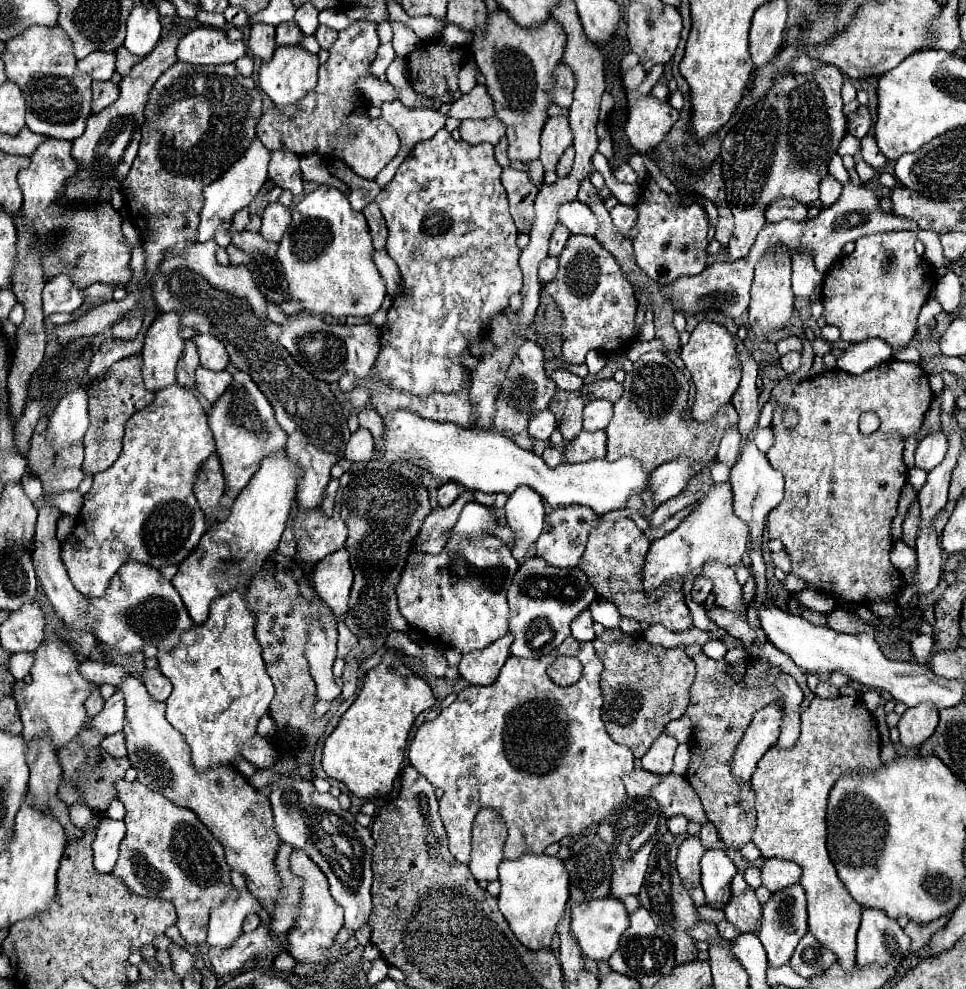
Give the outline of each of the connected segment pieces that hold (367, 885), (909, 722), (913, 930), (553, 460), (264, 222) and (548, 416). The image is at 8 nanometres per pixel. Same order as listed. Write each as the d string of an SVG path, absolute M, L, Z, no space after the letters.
M281 777L269 795L275 831L283 843L305 851L327 875L331 895L345 909L345 929L357 931L371 915L371 831L355 821L355 817L339 807L337 797L319 793L311 781L301 777Z
M931 703L907 709L897 723L897 729L901 733L901 743L905 747L919 747L927 737L933 735L937 721L939 721L939 711Z
M945 915L945 917L937 919L937 921L931 921L931 923L927 923L927 925L917 925L917 923L911 921L911 923L905 927L907 935L911 937L911 951L919 951L925 943L929 943L931 935L933 935L937 929L941 929L947 921L949 921L949 915Z
M547 447L545 453L543 453L543 461L549 465L549 467L557 467L561 461L563 461L563 453L555 447Z
M269 203L263 211L261 211L261 235L267 241L275 241L279 243L287 225L291 223L291 209L281 205L281 203Z
M543 409L543 411L535 413L535 415L531 415L527 431L535 439L549 439L549 435L555 431L555 427L557 427L555 415L549 409Z

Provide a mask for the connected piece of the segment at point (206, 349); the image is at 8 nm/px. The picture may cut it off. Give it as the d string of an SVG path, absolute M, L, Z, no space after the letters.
M195 335L193 337L197 349L199 349L199 357L201 357L201 365L205 369L211 369L211 371L223 371L229 363L229 355L223 347L223 343L213 337L213 335Z

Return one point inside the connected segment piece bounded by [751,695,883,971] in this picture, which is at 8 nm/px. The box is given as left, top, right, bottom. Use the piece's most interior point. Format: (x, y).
(838, 736)

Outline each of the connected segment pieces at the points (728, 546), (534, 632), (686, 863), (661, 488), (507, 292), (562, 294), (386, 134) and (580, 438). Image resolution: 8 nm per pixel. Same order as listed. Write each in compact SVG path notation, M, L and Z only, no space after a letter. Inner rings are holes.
M729 483L715 485L699 501L695 511L683 519L683 523L677 529L651 541L651 547L647 551L647 559L641 571L643 589L653 591L661 587L663 581L677 579L677 577L681 579L697 577L703 571L703 565L709 561L719 561L729 567L735 567L741 563L743 553L747 551L747 541L749 541L747 523L737 519L737 515L733 513L733 491Z
M539 557L523 561L507 593L511 609L509 631L515 635L511 655L539 659L541 655L547 655L549 651L559 647L563 639L571 635L571 621L575 619L575 615L585 611L591 601L595 601L595 597L597 593L589 591L589 579L585 577L585 573L581 573L581 569L557 569L549 563L543 563L543 559ZM575 583L581 587L573 587Z
M685 837L679 845L677 855L677 871L685 885L685 889L691 893L695 905L705 905L705 895L701 889L701 875L699 875L699 859L703 857L705 847L701 845L699 837Z
M675 459L659 465L647 479L647 489L651 489L653 503L661 505L667 499L679 495L693 475L695 471L687 463L687 459Z
M441 129L437 131L431 139L427 141L419 141L411 155L399 165L395 177L387 183L385 189L381 189L381 193L377 195L375 203L381 207L381 213L387 221L387 229L389 229L389 237L387 237L387 253L391 255L391 259L397 263L401 279L403 279L403 289L393 295L393 305L387 311L387 321L381 327L381 347L379 347L379 355L377 361L373 365L373 373L377 379L381 379L383 383L387 383L389 387L395 387L399 391L405 391L409 395L417 395L417 397L427 397L435 391L441 393L455 393L461 391L467 381L471 381L471 373L469 369L463 365L461 355L469 353L469 345L477 339L485 339L489 337L489 323L495 315L503 313L503 309L509 305L509 297L519 293L523 283L521 283L521 269L519 269L519 253L521 249L517 247L515 239L517 239L517 227L509 215L509 205L507 205L507 195L503 191L501 185L501 167L493 157L493 145L491 143L481 143L481 145L471 145L467 141L455 141L451 137L449 131Z
M569 235L559 257L557 277L545 285L545 291L563 313L563 359L571 365L585 361L587 351L625 349L633 341L637 301L631 283L625 279L615 257L589 235Z
M353 21L347 29L341 29L337 41L329 49L331 55L329 55L327 63L319 67L317 87L311 93L307 93L299 103L289 105L283 111L273 107L273 109L263 113L263 117L257 125L257 137L263 141L263 145L269 151L285 149L285 151L293 151L297 155L321 153L327 159L343 159L357 175L361 175L365 179L375 179L377 173L395 157L395 153L399 149L399 137L393 131L393 127L389 123L385 123L383 119L369 119L367 117L367 101L361 99L361 91L355 85L355 81L359 77L369 75L369 63L375 59L377 47L379 47L379 35L377 35L375 23Z
M581 431L565 449L567 463L583 463L605 457L605 431Z

